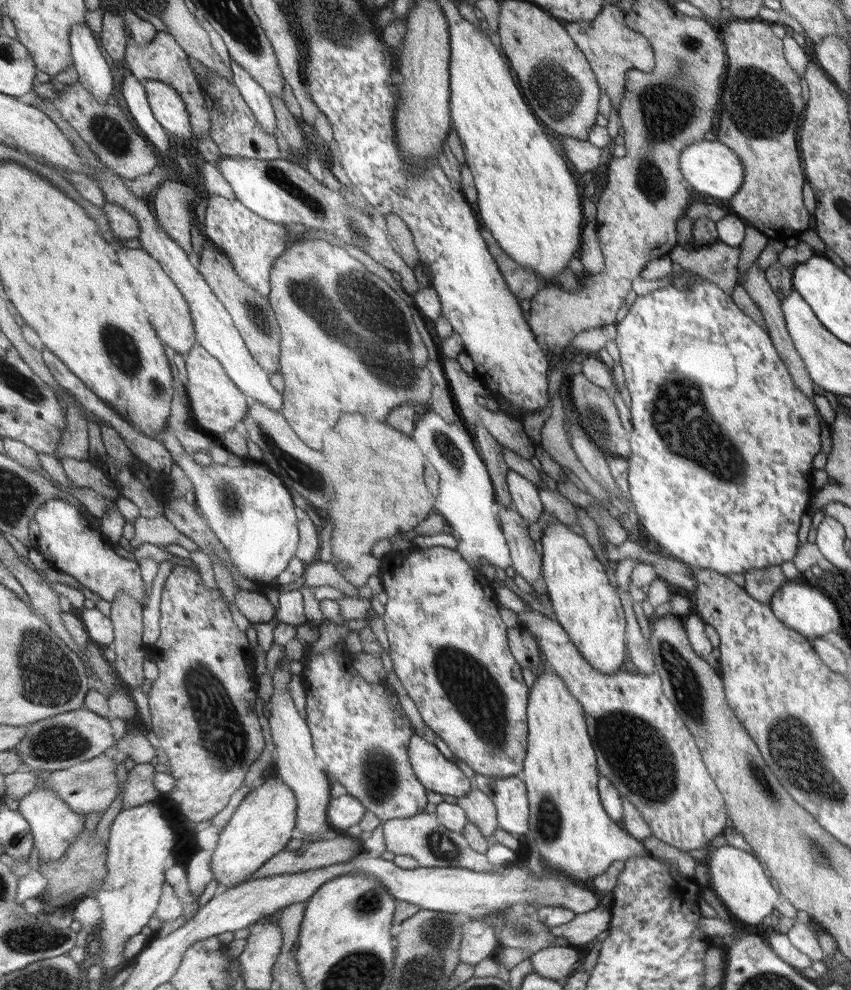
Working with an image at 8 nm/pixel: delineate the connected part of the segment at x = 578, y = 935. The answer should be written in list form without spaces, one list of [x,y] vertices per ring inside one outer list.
[[[599,906],[593,911],[575,915],[567,924],[548,927],[548,933],[553,937],[565,938],[575,948],[580,944],[587,944],[597,934],[601,934],[608,927],[609,919],[610,910]]]

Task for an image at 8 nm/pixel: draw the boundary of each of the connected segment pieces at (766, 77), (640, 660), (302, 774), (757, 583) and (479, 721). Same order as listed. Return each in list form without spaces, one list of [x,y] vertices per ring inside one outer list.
[[[759,19],[744,22],[731,20],[723,30],[729,67],[723,85],[723,118],[715,133],[719,142],[738,154],[744,166],[744,181],[738,192],[730,198],[729,208],[743,222],[755,227],[769,239],[784,242],[785,239],[807,230],[809,220],[809,214],[801,202],[801,186],[805,180],[795,144],[797,122],[801,118],[801,112],[804,112],[803,100],[799,96],[799,78],[785,59],[782,39],[773,33],[766,22]]]
[[[619,585],[616,586],[616,589],[619,598],[621,598],[621,606],[625,610],[625,620],[627,620],[627,628],[625,628],[625,634],[627,634],[625,640],[627,640],[627,644],[625,644],[625,648],[627,648],[629,660],[631,660],[631,664],[637,668],[640,674],[651,674],[654,672],[654,658],[648,644],[645,643],[639,631],[639,626],[631,607],[631,597],[629,594],[623,592]]]
[[[292,660],[288,665],[277,665],[271,674],[273,691],[268,700],[269,718],[268,725],[270,735],[274,744],[273,751],[273,772],[283,780],[287,787],[291,787],[291,792],[298,802],[298,826],[295,828],[295,838],[304,839],[307,836],[321,838],[329,830],[325,824],[325,810],[329,803],[329,782],[325,774],[317,768],[315,764],[314,750],[311,750],[312,738],[309,736],[307,724],[299,718],[297,710],[293,708],[293,702],[287,694],[287,682],[291,674],[299,674],[303,668],[301,661]]]
[[[769,566],[745,573],[742,587],[751,598],[759,598],[760,603],[767,604],[771,595],[786,581],[779,567]]]
[[[432,546],[409,552],[407,556],[389,551],[381,558],[379,578],[388,598],[381,618],[392,671],[414,702],[425,726],[475,774],[491,778],[516,776],[526,758],[527,686],[519,666],[515,666],[514,655],[507,650],[505,626],[497,616],[496,598],[485,576],[467,566],[455,549]]]

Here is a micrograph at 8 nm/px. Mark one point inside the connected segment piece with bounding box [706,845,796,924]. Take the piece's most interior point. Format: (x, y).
(736, 879)

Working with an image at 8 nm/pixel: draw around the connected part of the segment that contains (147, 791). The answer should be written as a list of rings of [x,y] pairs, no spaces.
[[[149,763],[136,765],[128,772],[124,792],[121,794],[122,810],[139,808],[161,796],[162,793],[155,788],[157,774],[155,766]]]

